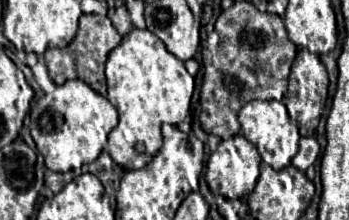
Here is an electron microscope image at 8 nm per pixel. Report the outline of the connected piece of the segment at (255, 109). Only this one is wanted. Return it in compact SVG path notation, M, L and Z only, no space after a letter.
M250 101L240 109L238 121L242 125L244 137L260 151L260 157L264 163L268 163L272 169L284 169L286 165L290 165L292 157L298 153L300 133L298 133L298 127L294 125L294 121L290 121L284 103L280 103L280 101Z

